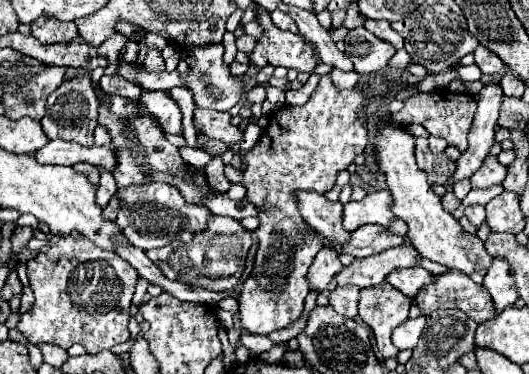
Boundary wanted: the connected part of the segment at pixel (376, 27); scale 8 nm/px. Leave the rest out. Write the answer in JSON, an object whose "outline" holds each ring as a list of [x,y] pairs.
{"outline":[[[366,20],[364,22],[364,28],[368,30],[368,32],[372,32],[374,36],[380,36],[382,40],[388,40],[396,50],[400,50],[404,44],[402,44],[402,38],[400,38],[400,34],[388,24],[388,22],[376,22],[376,20]]]}

